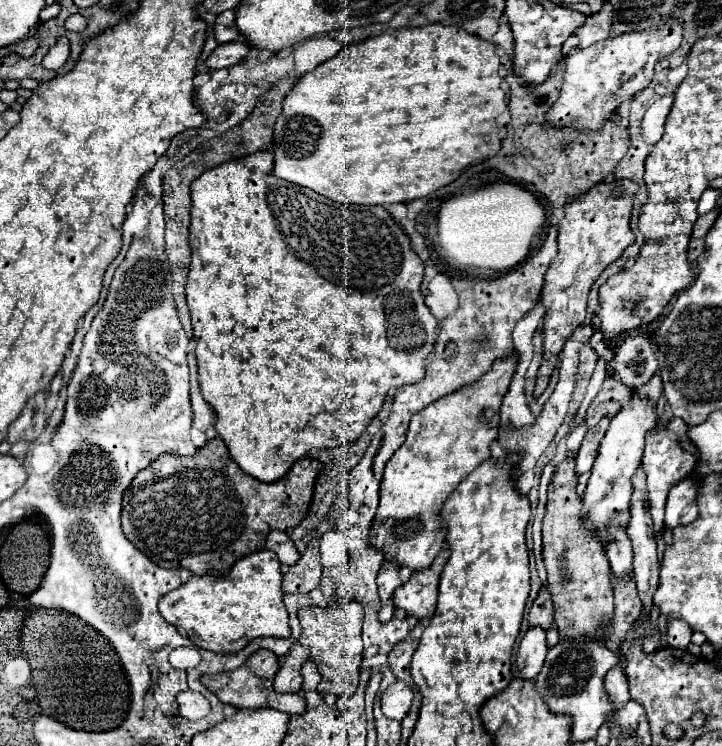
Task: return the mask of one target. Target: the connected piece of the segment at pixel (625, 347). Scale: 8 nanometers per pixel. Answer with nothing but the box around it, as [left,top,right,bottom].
[614,336,658,390]

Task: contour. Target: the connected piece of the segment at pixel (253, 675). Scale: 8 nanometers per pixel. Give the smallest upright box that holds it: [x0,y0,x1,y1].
[202,650,306,716]

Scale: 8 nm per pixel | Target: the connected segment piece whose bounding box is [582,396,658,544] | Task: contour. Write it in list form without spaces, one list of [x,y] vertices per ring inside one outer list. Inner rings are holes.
[[[632,398],[630,404],[626,404],[610,422],[610,428],[600,444],[600,454],[594,462],[592,476],[588,480],[588,486],[582,496],[582,504],[586,510],[588,522],[594,526],[596,536],[602,538],[606,544],[606,532],[608,524],[620,524],[628,526],[630,520],[630,496],[632,496],[632,476],[638,470],[642,462],[642,450],[644,450],[644,438],[650,430],[658,426],[658,414],[656,414],[656,404],[646,400],[646,398]]]

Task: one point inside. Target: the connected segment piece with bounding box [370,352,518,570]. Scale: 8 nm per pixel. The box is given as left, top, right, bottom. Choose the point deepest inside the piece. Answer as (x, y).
(446, 441)

